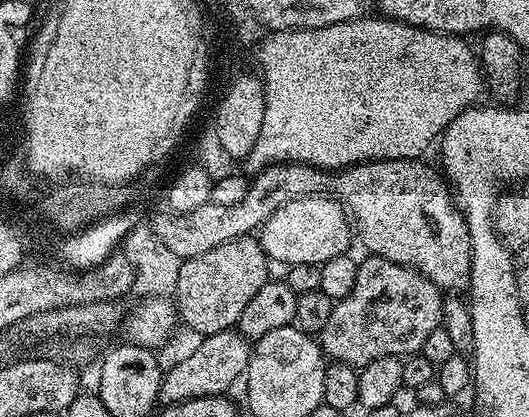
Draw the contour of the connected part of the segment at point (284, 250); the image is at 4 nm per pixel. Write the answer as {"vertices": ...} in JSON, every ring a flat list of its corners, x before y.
{"vertices":[[318,194,279,206,259,229,261,248,274,265,322,264,350,251,351,220,341,203,331,196]]}

